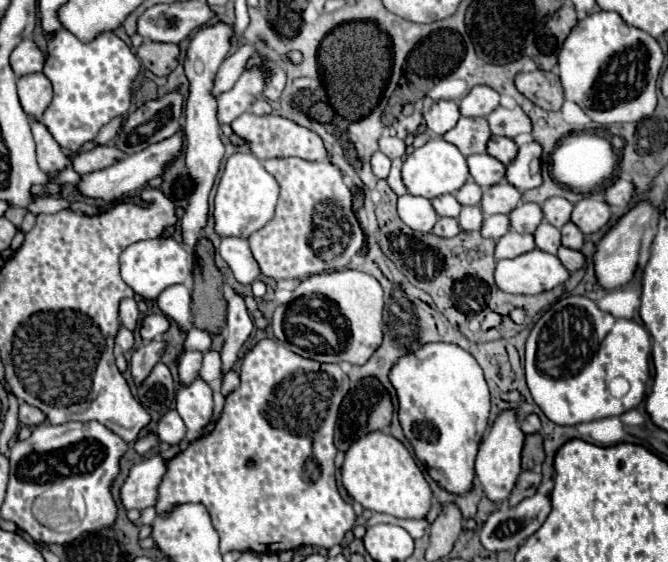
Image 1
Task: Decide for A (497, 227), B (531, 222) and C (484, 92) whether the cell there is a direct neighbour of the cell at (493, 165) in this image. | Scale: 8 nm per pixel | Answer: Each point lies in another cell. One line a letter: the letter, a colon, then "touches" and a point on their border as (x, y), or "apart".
A: apart
B: apart
C: apart

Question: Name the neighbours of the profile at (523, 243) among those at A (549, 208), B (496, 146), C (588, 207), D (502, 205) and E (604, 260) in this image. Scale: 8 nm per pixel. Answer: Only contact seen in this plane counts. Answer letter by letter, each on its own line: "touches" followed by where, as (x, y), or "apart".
A: apart
B: apart
C: apart
D: apart
E: apart

